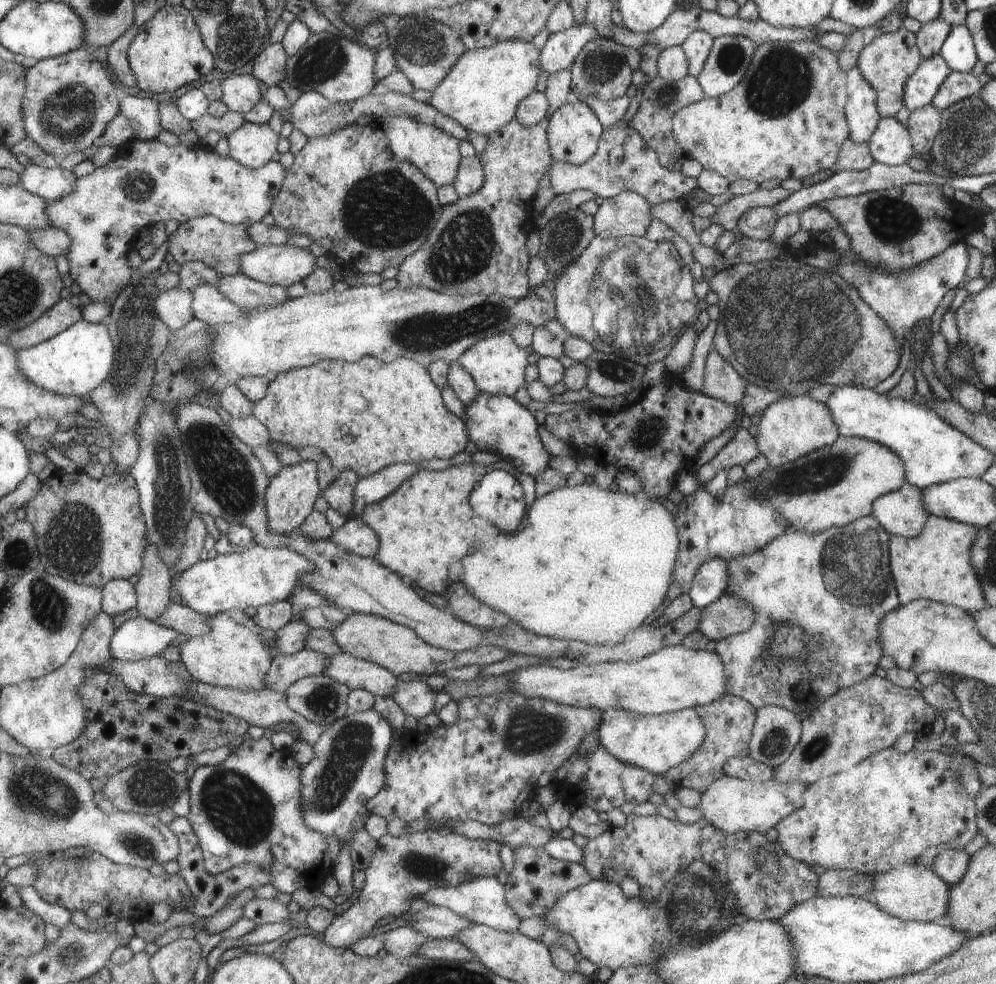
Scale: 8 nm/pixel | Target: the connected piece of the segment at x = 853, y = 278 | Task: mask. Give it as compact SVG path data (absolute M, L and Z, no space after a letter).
M838 226L826 231L830 236L833 247L838 252L844 252L844 260L831 272L837 273L850 285L859 289L860 297L883 318L895 334L896 340L902 344L906 341L905 333L912 329L917 321L930 318L938 308L945 294L954 288L959 288L962 280L966 277L966 270L969 262L968 248L971 246L966 241L952 243L947 251L936 256L927 263L920 264L918 268L910 268L908 272L884 272L880 268L870 268L866 262L862 262L850 248L850 240L845 231Z

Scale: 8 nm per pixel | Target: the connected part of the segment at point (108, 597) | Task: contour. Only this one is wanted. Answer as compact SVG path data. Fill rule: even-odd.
M115 579L103 589L105 600L103 611L118 616L132 608L138 608L136 586L128 579Z

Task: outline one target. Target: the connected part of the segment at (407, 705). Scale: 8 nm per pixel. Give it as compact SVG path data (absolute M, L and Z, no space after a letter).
M399 679L392 698L404 714L419 720L434 711L434 702L437 694L426 684L425 680L418 682L404 682Z

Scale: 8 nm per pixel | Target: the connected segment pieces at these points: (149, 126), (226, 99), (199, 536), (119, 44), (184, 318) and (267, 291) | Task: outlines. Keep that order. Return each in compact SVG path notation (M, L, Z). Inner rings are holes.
M123 96L121 101L122 114L128 116L136 130L135 139L142 141L153 140L163 130L158 116L159 103L155 99Z
M254 74L230 76L221 81L222 102L229 109L244 115L263 99Z
M194 513L190 523L186 526L186 540L184 540L184 552L182 557L178 558L179 562L170 566L172 577L182 574L190 566L199 561L200 554L204 548L204 541L209 534L206 524L199 513Z
M132 24L132 27L128 28L126 34L109 47L109 63L112 70L121 82L130 88L134 88L138 84L136 72L132 67L129 56L137 35L139 35L139 27L136 24Z
M179 287L160 292L155 299L156 312L172 332L195 319L193 303L194 294Z
M240 272L236 275L220 275L216 288L230 302L243 308L258 308L258 306L272 308L288 299L284 287L247 278Z

